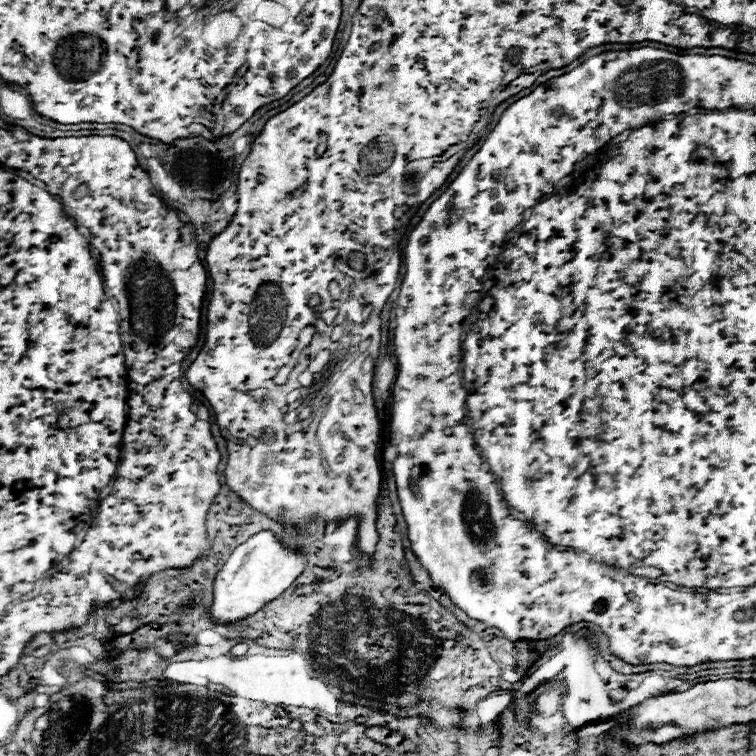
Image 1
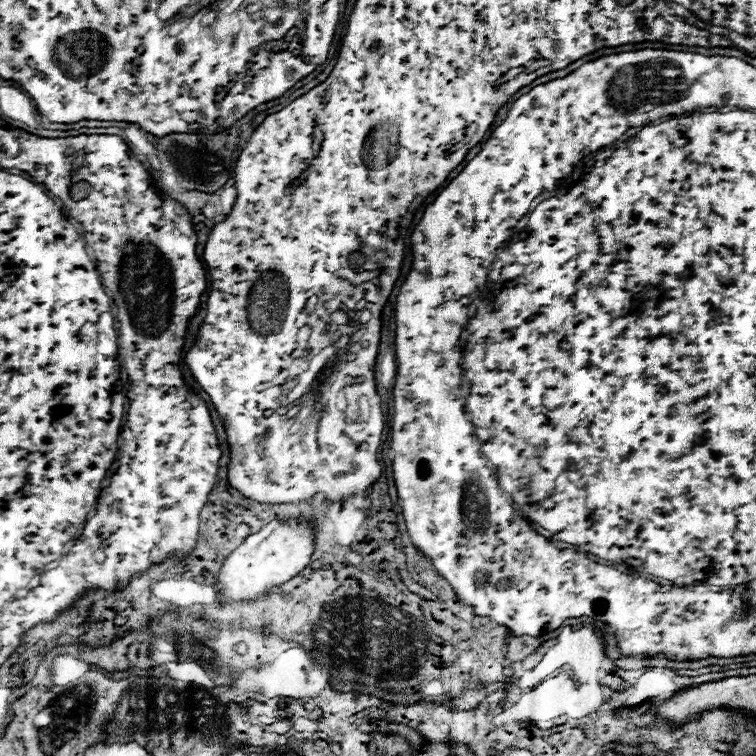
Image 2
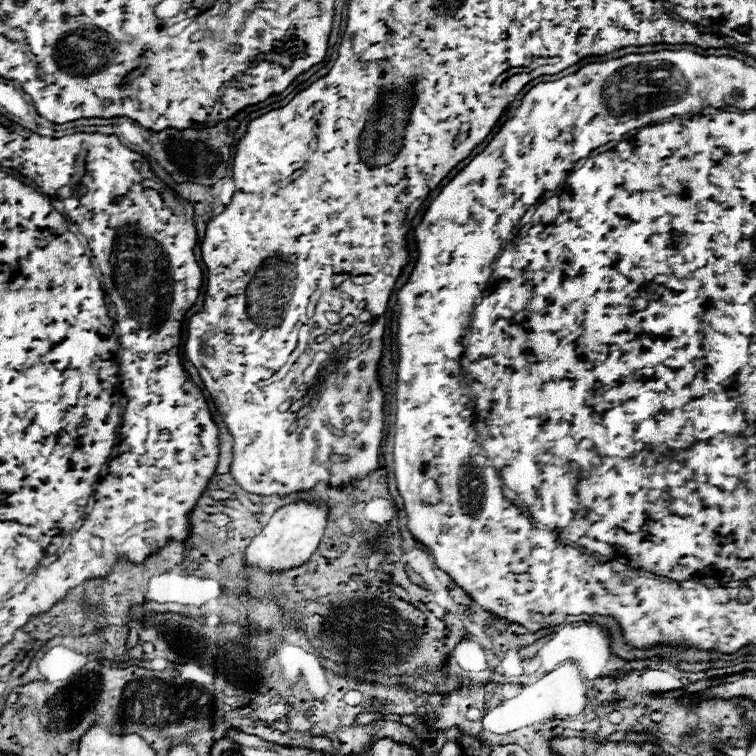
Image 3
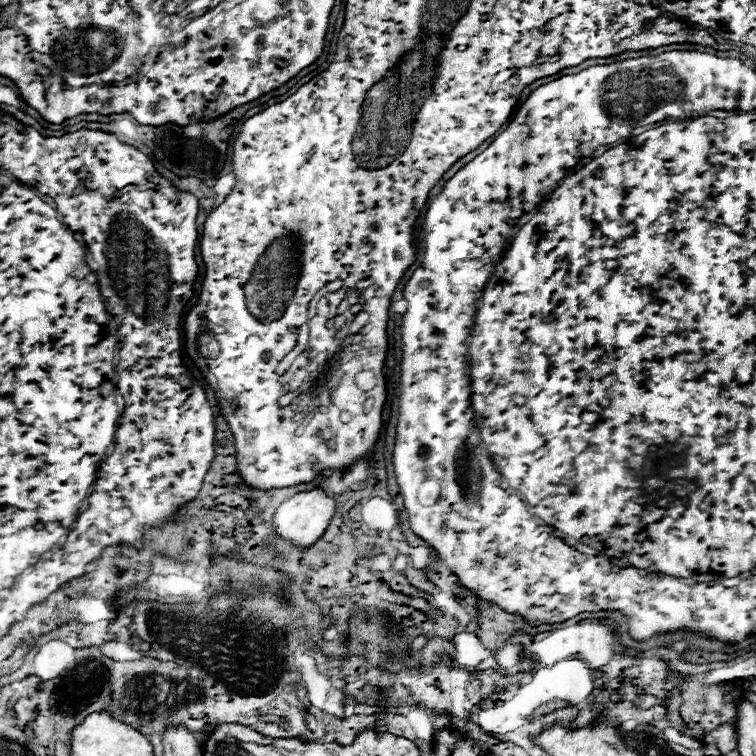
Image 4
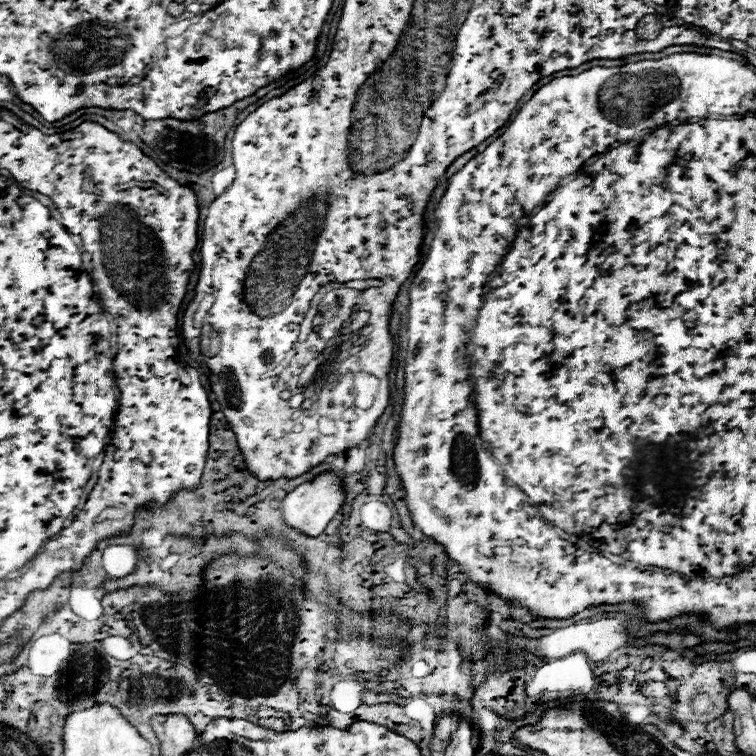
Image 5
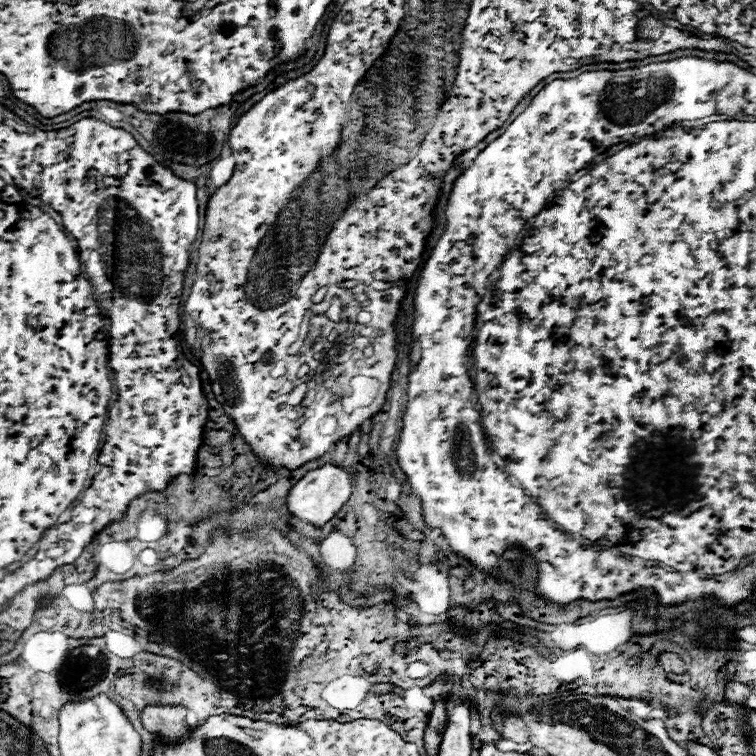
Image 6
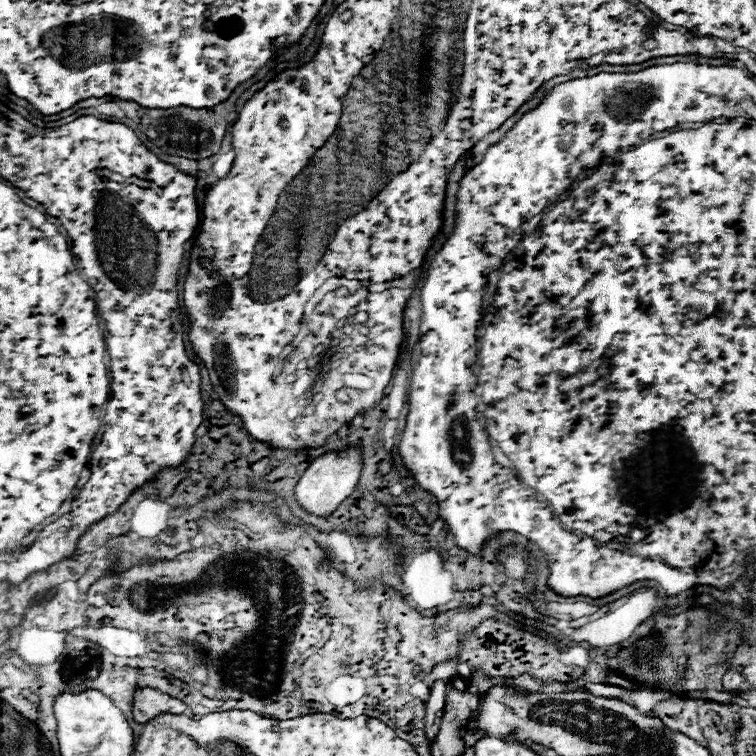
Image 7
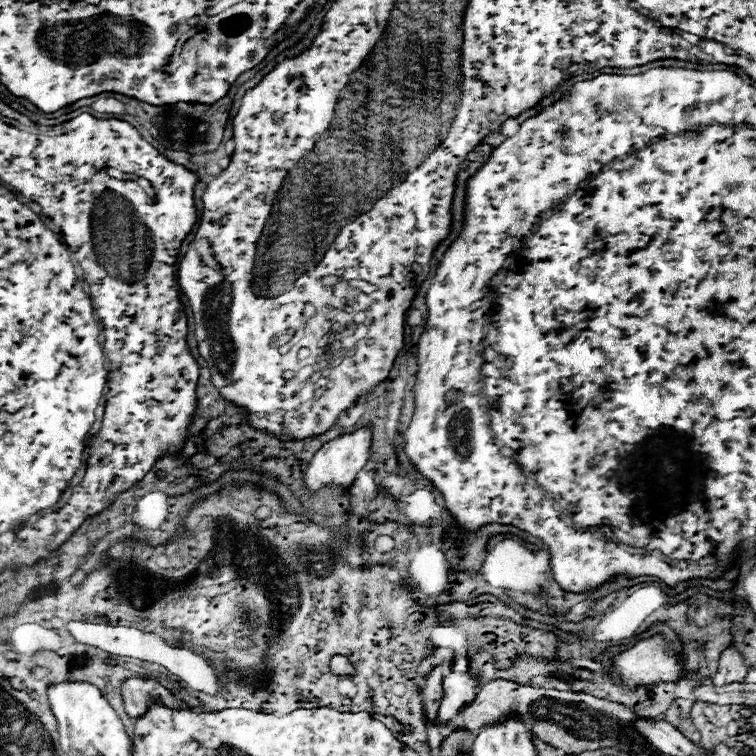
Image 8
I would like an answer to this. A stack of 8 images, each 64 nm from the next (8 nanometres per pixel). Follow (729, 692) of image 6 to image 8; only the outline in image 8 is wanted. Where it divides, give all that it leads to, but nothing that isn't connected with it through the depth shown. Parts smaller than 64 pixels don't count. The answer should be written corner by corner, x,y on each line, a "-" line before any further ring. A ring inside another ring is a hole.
730,646
722,652
720,666
718,666
718,678
724,678
724,684
744,682
746,666
742,664
742,656
736,652
734,646

